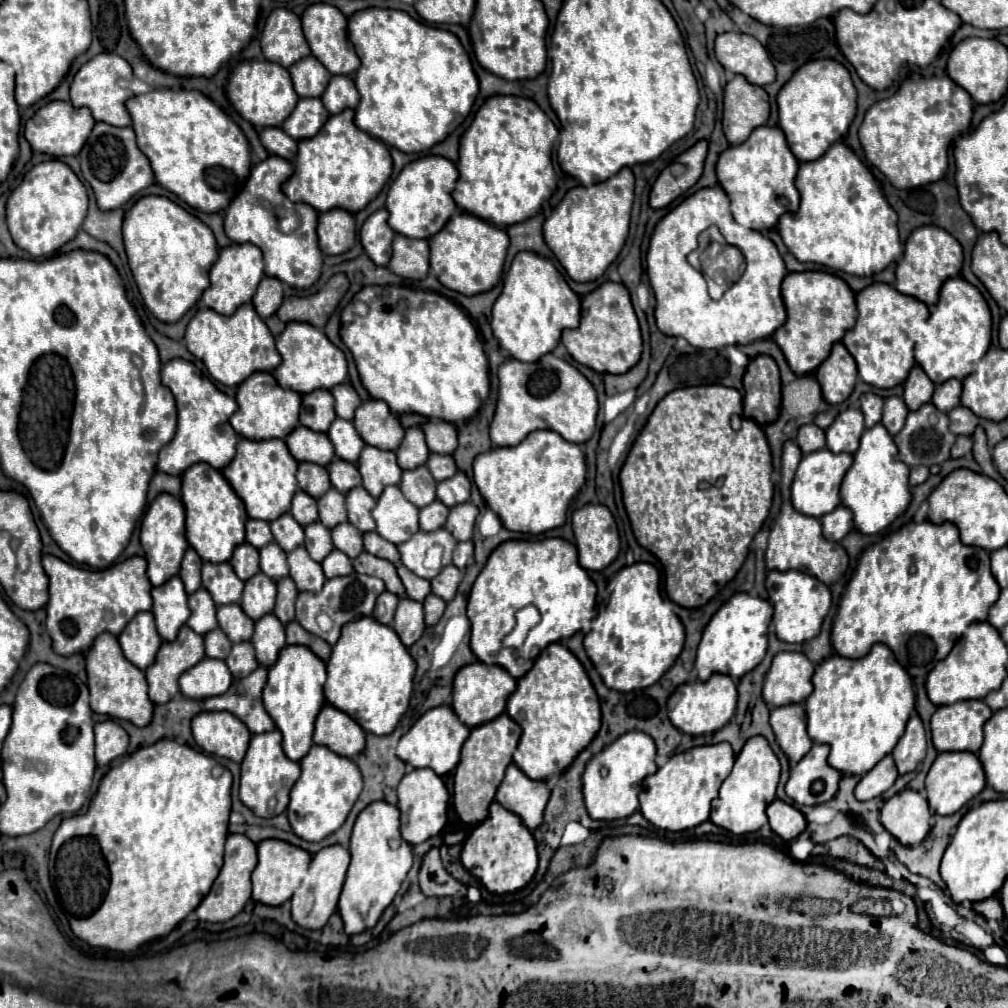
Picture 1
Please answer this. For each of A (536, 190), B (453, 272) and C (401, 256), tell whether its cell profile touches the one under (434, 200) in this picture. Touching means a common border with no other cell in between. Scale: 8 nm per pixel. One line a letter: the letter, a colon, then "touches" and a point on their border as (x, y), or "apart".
A: touches (454, 185)
B: touches (444, 225)
C: touches (412, 237)

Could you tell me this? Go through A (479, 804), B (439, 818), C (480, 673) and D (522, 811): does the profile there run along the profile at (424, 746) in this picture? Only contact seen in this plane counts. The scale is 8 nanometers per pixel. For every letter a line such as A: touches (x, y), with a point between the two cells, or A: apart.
A: touches (460, 751)
B: touches (428, 767)
C: touches (458, 717)
D: apart

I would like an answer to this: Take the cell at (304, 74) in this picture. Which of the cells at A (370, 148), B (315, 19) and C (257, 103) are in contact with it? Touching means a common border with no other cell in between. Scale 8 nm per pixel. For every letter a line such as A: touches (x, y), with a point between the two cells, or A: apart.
A: apart
B: touches (322, 64)
C: touches (292, 84)

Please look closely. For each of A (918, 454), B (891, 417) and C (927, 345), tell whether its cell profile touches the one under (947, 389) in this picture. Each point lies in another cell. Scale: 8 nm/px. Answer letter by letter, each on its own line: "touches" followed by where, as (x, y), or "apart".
A: touches (938, 408)
B: apart
C: touches (949, 379)

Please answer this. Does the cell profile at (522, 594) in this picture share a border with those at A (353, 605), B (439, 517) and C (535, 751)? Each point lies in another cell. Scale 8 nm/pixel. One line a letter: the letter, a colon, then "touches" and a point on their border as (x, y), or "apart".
A: apart
B: apart
C: touches (537, 658)

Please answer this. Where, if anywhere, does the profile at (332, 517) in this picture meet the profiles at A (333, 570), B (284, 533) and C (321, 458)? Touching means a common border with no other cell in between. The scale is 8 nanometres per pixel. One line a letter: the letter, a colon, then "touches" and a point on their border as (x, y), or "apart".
A: apart
B: apart
C: apart

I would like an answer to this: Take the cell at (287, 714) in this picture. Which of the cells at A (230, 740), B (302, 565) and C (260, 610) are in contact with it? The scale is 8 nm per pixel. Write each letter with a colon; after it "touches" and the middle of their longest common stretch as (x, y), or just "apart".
A: apart
B: apart
C: apart

